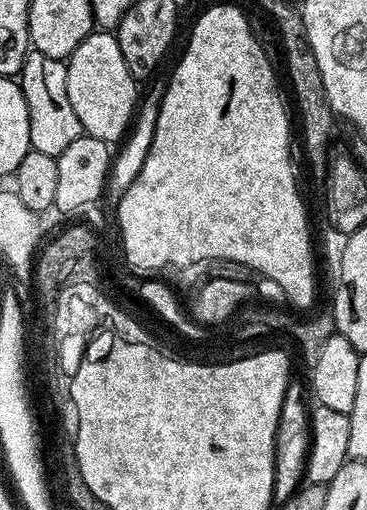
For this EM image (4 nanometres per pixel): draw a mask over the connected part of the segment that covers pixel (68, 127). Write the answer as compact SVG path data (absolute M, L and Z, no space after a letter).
M31 50L26 54L20 83L24 98L28 102L30 147L35 152L56 158L61 152L68 150L68 146L72 146L76 138L84 134L80 118L76 118L76 110L72 110L72 102L68 102L66 60L48 58L48 54Z

